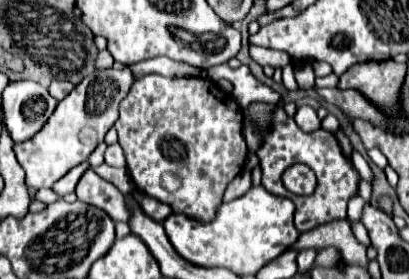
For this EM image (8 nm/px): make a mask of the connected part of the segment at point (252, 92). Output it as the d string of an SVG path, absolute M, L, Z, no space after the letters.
M221 64L221 66L215 66L215 68L209 68L203 72L203 76L207 76L209 80L217 82L221 78L227 78L229 82L233 82L235 90L233 90L233 96L237 98L237 102L243 106L251 104L253 100L261 100L261 102L271 102L275 104L281 102L281 96L271 90L269 86L261 84L249 70L249 66L241 64L237 70L229 68L229 64Z

